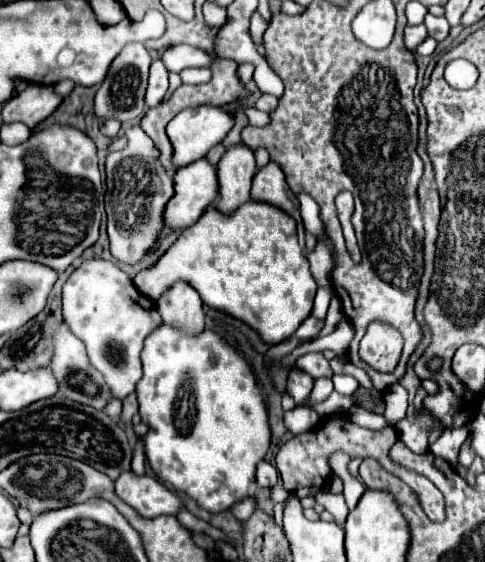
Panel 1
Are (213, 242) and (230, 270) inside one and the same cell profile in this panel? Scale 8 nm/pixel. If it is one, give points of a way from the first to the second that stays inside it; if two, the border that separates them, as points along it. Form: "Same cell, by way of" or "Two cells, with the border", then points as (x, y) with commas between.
Same cell, by way of (232, 243), (235, 264)

